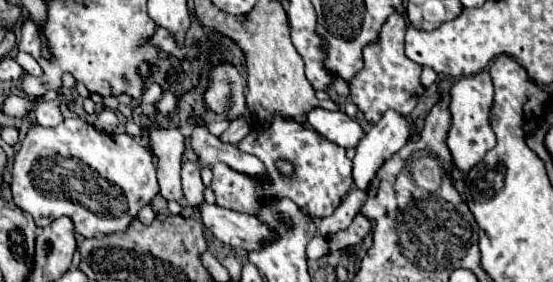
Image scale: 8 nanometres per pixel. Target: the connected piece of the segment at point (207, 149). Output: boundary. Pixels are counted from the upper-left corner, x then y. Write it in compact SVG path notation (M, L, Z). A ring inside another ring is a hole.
M196 117L196 123L190 135L190 145L192 145L192 151L198 155L198 161L202 167L212 167L214 163L226 163L230 169L242 175L250 175L254 179L266 173L266 167L258 157L240 151L232 143L220 141L220 137L208 131L206 123L202 123L200 117Z

